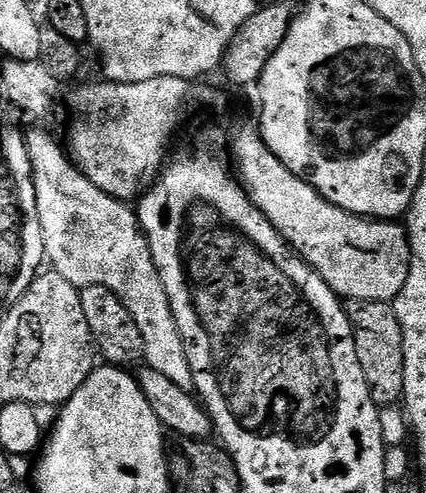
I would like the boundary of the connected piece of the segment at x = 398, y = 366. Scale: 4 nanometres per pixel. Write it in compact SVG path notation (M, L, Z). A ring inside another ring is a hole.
M354 300L350 304L352 323L356 326L356 345L360 351L360 361L368 375L372 396L377 404L387 406L404 395L404 328L396 316L391 303L375 304L369 300Z

